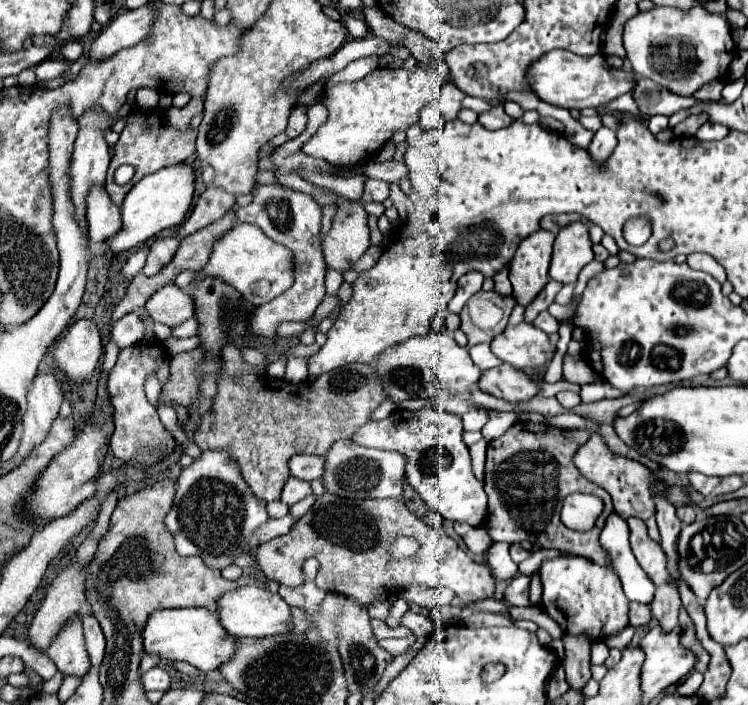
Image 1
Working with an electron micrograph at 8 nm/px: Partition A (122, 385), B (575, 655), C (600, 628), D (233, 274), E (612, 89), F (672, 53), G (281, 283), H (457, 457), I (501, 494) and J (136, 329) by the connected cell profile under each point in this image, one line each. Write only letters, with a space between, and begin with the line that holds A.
A
B
C
D G
E
F
H
I
J

